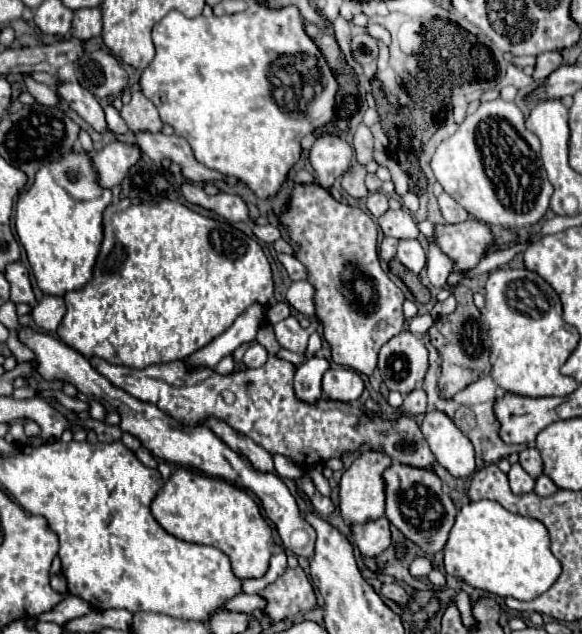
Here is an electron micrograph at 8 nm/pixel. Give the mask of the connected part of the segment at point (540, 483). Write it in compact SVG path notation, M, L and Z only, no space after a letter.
M541 475L535 479L535 493L539 497L551 497L555 495L555 491L557 491L557 485L547 475Z

